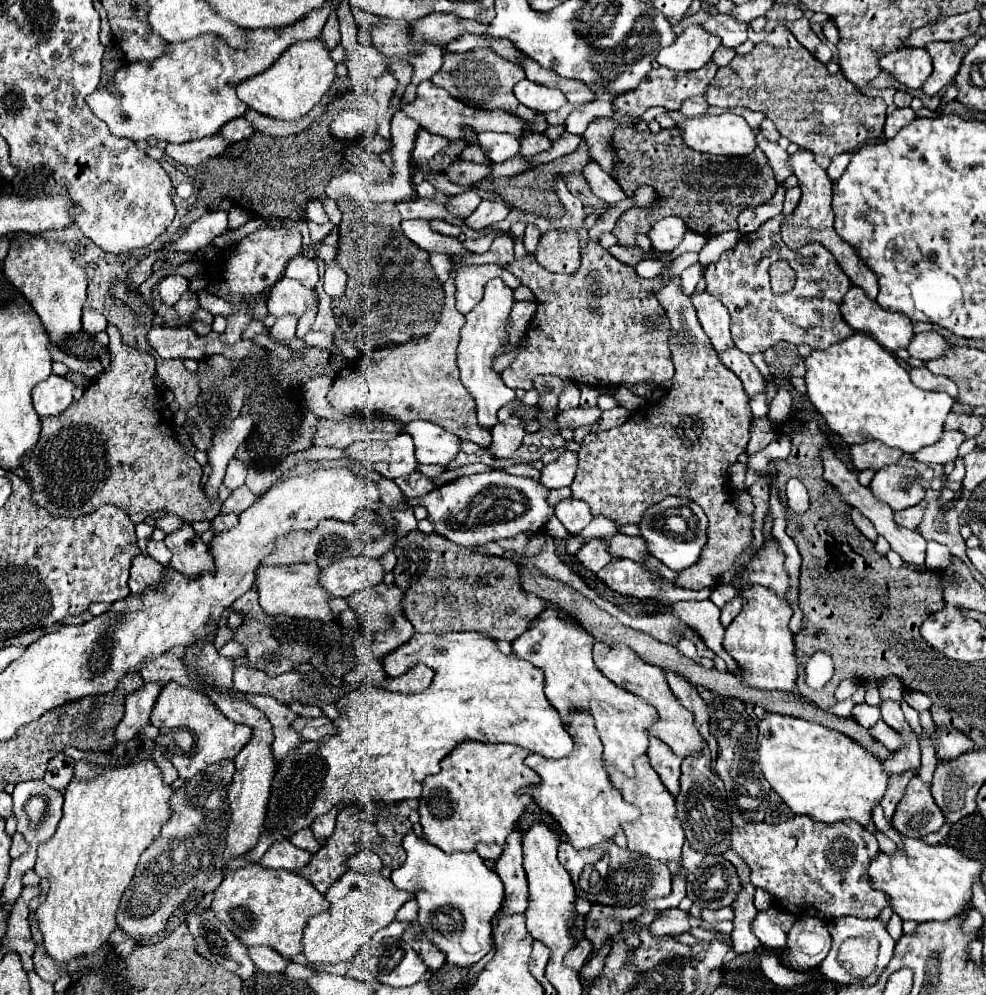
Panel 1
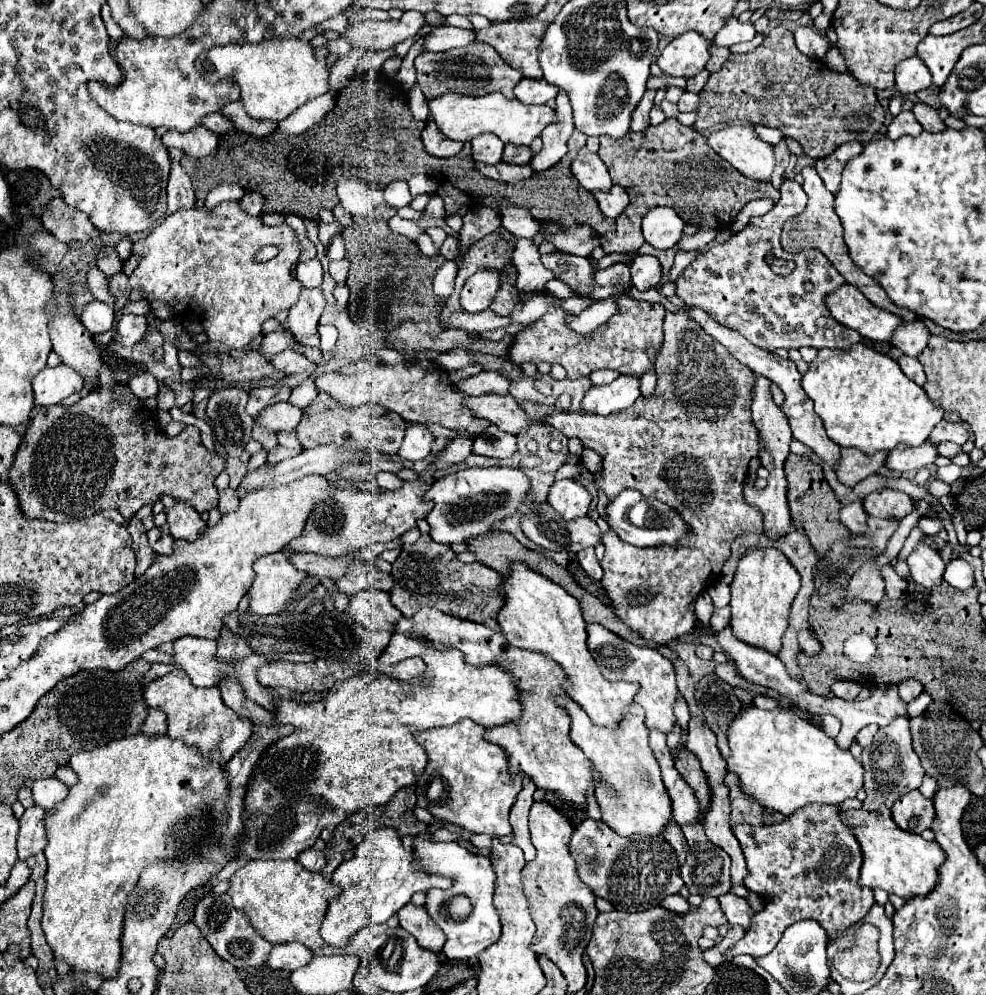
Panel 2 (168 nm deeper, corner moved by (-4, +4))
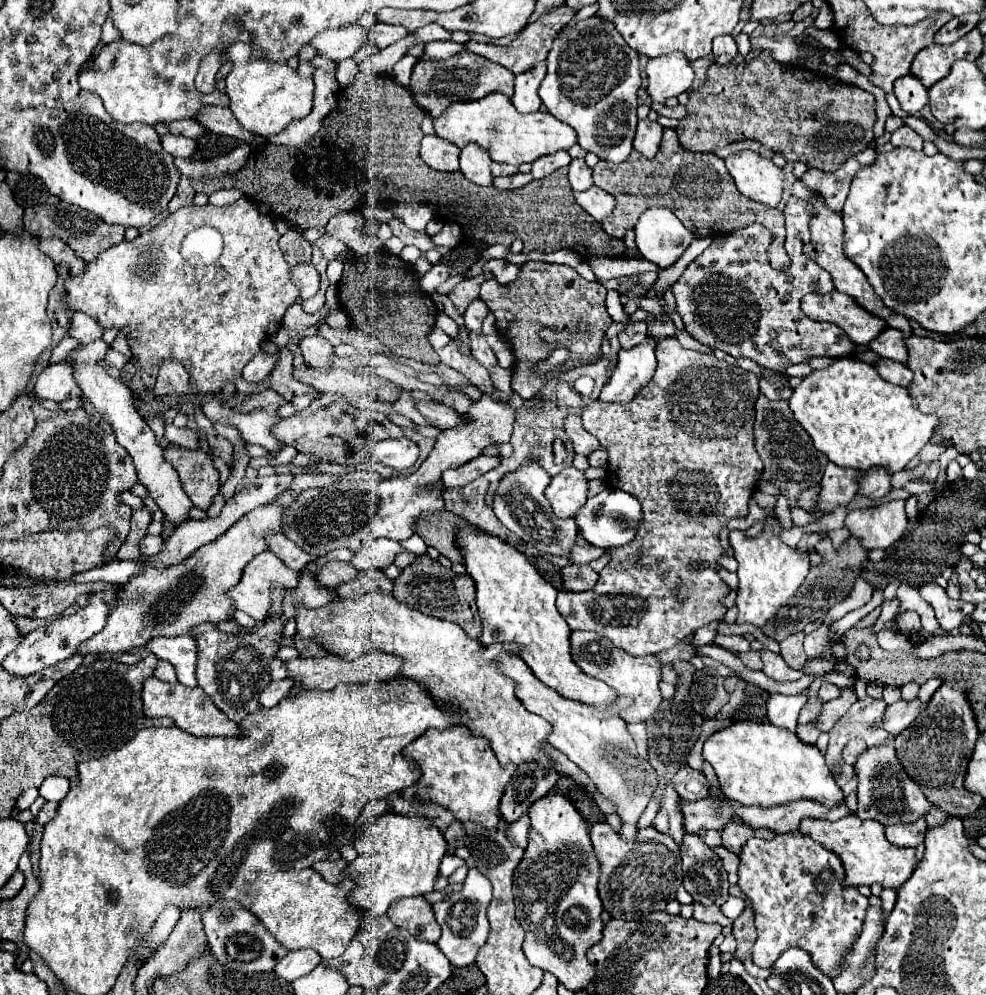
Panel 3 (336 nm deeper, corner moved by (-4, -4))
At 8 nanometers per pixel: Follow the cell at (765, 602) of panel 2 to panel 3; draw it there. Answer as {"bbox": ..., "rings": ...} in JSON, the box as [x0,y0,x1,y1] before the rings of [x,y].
{"bbox":[729,526,809,626],"rings":[[[771,526],[763,532],[757,532],[755,536],[749,536],[745,530],[731,530],[729,532],[729,544],[733,548],[733,556],[739,562],[737,576],[739,576],[739,588],[737,588],[737,624],[753,624],[753,626],[765,626],[765,622],[777,614],[777,610],[797,592],[805,576],[809,574],[809,554],[799,552],[797,548],[789,548],[779,538],[779,528]]]}

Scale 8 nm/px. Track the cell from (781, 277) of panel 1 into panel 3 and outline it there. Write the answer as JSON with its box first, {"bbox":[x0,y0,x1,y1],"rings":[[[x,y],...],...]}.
{"bbox":[593,128,790,269],"rings":[[[667,128],[663,132],[661,150],[653,160],[645,158],[637,150],[629,154],[629,158],[617,166],[609,162],[597,162],[593,168],[593,184],[601,190],[609,192],[615,198],[613,212],[601,220],[603,230],[613,238],[623,238],[627,228],[633,228],[639,214],[651,206],[665,206],[675,212],[675,216],[683,222],[683,226],[693,232],[697,238],[709,236],[715,238],[719,234],[745,228],[753,222],[767,226],[774,234],[774,240],[768,248],[767,255],[771,266],[775,269],[786,269],[790,260],[784,249],[785,216],[781,210],[769,210],[769,206],[761,206],[759,202],[749,202],[737,186],[733,186],[733,178],[725,168],[725,162],[715,154],[699,154],[689,152],[679,144],[677,132]]]}

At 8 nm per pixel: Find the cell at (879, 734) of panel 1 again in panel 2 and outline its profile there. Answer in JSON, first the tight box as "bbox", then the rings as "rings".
{"bbox":[857,726,879,748],"rings":[[[865,726],[865,728],[857,734],[857,744],[859,744],[861,748],[871,746],[871,742],[873,742],[873,738],[875,738],[877,732],[879,732],[879,726]]]}

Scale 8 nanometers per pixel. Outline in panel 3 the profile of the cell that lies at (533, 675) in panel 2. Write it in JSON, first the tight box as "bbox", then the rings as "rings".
{"bbox":[297,588,553,768],"rings":[[[379,588],[363,594],[359,598],[339,598],[335,596],[329,604],[321,608],[297,608],[297,634],[301,638],[315,638],[331,654],[341,658],[357,658],[381,650],[391,656],[403,658],[399,672],[401,680],[413,680],[421,684],[441,710],[447,714],[459,714],[459,722],[469,726],[473,734],[489,738],[497,760],[505,766],[509,762],[521,764],[537,760],[553,768],[551,760],[543,754],[541,744],[545,744],[545,734],[549,724],[535,714],[529,714],[517,696],[513,696],[513,680],[497,672],[493,658],[507,652],[501,646],[481,646],[481,642],[469,638],[461,626],[445,622],[415,608],[403,604],[393,596],[393,592],[383,592]]]}

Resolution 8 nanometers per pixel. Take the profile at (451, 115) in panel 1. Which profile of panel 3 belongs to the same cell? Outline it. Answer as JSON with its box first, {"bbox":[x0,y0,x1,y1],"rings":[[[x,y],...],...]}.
{"bbox":[433,92,577,164],"rings":[[[493,92],[481,100],[473,102],[457,102],[445,110],[439,118],[433,118],[435,134],[443,140],[453,142],[457,148],[473,142],[487,150],[493,162],[501,164],[523,164],[533,162],[545,154],[555,154],[559,150],[569,150],[577,144],[577,134],[569,124],[559,122],[549,112],[533,112],[533,114],[519,114],[509,98],[499,92]]]}

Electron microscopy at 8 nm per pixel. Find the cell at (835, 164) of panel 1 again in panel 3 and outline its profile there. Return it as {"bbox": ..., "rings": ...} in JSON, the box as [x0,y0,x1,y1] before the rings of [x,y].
{"bbox":[801,148,877,212],"rings":[[[867,148],[861,154],[849,158],[849,162],[845,162],[845,166],[841,166],[841,170],[837,170],[833,174],[825,174],[825,172],[819,172],[819,170],[809,168],[807,174],[801,180],[805,184],[809,184],[811,188],[821,190],[821,194],[825,196],[825,204],[827,204],[829,210],[841,212],[853,176],[857,174],[857,170],[861,166],[873,164],[875,158],[877,158],[877,150],[875,148]]]}

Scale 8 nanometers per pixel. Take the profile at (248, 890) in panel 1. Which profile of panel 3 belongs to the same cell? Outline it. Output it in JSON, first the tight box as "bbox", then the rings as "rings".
{"bbox":[245,870,363,958],"rings":[[[293,870],[293,872],[261,872],[257,878],[245,886],[253,894],[249,910],[265,924],[265,928],[289,950],[313,948],[321,958],[339,958],[355,936],[359,924],[363,922],[361,910],[349,904],[349,894],[355,884],[331,884],[317,870]]]}

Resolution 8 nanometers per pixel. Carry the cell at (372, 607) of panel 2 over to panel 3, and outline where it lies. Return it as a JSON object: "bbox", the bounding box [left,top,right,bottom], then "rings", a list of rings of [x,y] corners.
{"bbox":[337,570,393,598],"rings":[[[365,570],[357,578],[339,584],[337,596],[349,598],[349,596],[355,596],[355,594],[365,594],[365,592],[369,592],[373,588],[381,588],[385,592],[391,592],[393,590],[393,580],[389,580],[383,574],[383,570]]]}

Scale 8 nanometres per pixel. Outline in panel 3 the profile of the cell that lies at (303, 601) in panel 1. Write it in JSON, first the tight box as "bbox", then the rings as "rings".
{"bbox":[227,550,299,622],"rings":[[[267,550],[255,556],[249,566],[245,566],[241,582],[227,594],[235,602],[237,610],[263,622],[269,614],[271,586],[277,584],[285,588],[295,588],[297,580],[299,574],[283,566],[283,562],[271,550]]]}

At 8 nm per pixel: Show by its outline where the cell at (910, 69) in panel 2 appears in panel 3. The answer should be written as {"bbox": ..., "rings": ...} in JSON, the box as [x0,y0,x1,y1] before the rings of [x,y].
{"bbox":[895,74,927,116],"rings":[[[907,74],[905,78],[899,78],[895,82],[895,96],[897,96],[903,112],[913,114],[913,116],[917,116],[921,112],[921,108],[927,104],[927,88],[911,74]]]}

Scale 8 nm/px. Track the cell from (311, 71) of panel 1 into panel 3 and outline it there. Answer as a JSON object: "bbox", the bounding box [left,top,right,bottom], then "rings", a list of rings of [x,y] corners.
{"bbox":[195,42,313,136],"rings":[[[235,42],[225,52],[211,52],[201,60],[199,74],[195,78],[195,86],[207,92],[207,86],[215,86],[215,78],[207,78],[207,74],[217,74],[223,60],[221,54],[229,62],[233,62],[231,72],[227,74],[227,96],[231,100],[229,108],[241,128],[259,134],[259,136],[273,136],[283,132],[293,120],[301,120],[311,112],[313,106],[313,78],[301,78],[297,70],[281,62],[267,62],[253,58],[253,48],[245,42]]]}

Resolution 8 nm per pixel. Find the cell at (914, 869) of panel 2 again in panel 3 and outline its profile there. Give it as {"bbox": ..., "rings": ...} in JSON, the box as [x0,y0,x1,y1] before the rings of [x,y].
{"bbox":[799,814,915,888],"rings":[[[849,814],[837,822],[829,820],[815,820],[815,818],[803,818],[799,828],[801,834],[811,836],[815,842],[831,850],[839,856],[839,860],[845,866],[845,886],[871,886],[873,882],[879,882],[883,888],[899,888],[901,882],[905,882],[911,872],[915,870],[915,850],[893,846],[885,840],[885,828],[879,822],[873,820],[861,820],[855,814]]]}

